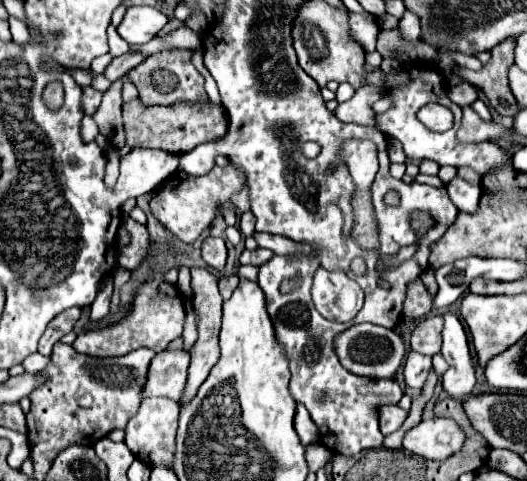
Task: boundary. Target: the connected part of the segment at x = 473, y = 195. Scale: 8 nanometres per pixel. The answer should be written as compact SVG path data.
M460 178L460 182L454 182L452 186L448 186L448 196L460 212L468 212L468 214L476 212L480 194L482 194L480 188L472 186L470 182L466 182L462 178Z

